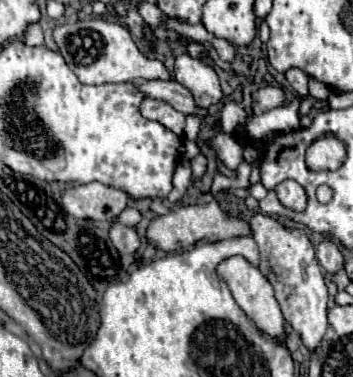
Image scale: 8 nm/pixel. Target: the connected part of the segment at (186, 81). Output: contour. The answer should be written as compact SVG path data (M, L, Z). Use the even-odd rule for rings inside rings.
M180 54L174 62L174 76L182 86L186 86L194 94L196 104L208 108L222 100L220 82L210 64L194 60L188 54Z

